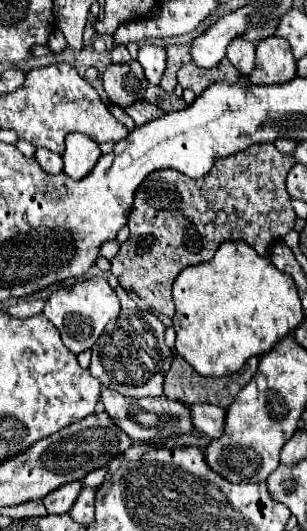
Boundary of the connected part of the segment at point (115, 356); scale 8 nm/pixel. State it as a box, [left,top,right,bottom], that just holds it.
[91,309,173,397]

